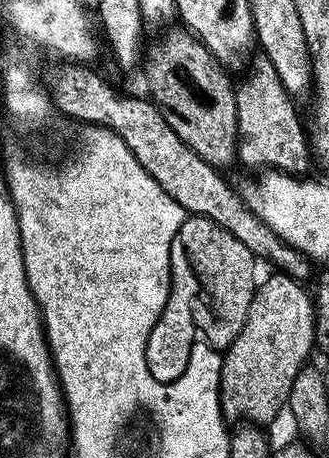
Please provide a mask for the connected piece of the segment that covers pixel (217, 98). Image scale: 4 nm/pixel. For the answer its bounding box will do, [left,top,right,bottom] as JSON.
[144,29,237,162]

